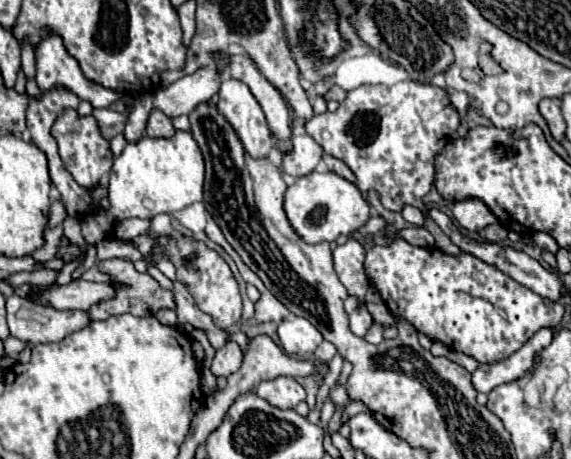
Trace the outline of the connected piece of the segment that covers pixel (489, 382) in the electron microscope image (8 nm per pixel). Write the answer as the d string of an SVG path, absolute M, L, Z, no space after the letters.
M552 328L540 330L540 334L532 336L532 342L528 342L528 346L522 346L510 358L494 362L494 364L480 364L480 368L472 374L472 382L474 382L476 390L488 394L492 388L496 388L500 384L522 378L532 368L534 356L552 342L552 334L554 334Z

